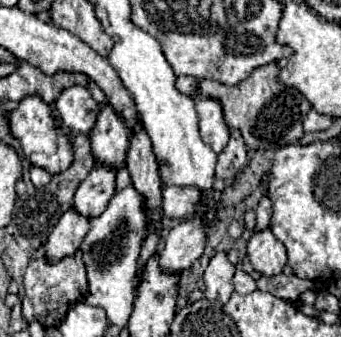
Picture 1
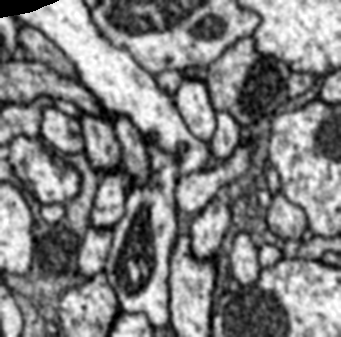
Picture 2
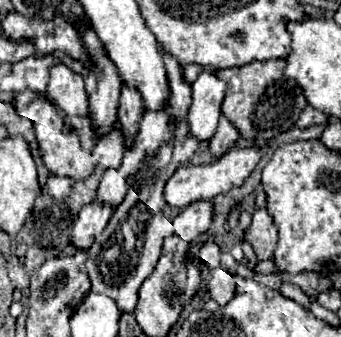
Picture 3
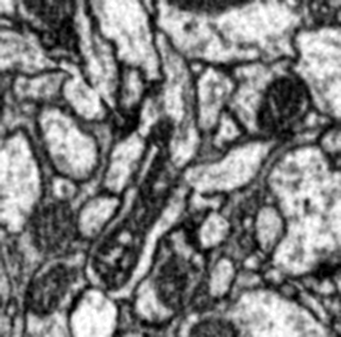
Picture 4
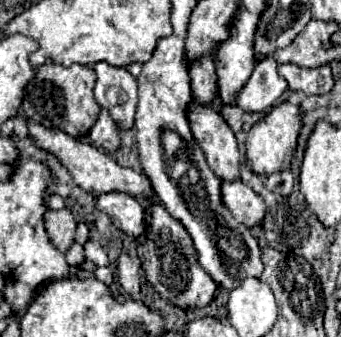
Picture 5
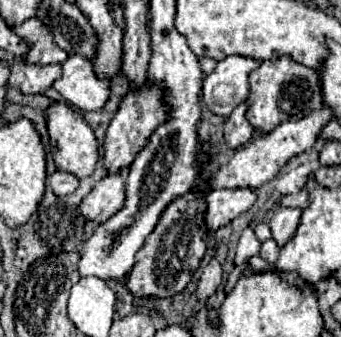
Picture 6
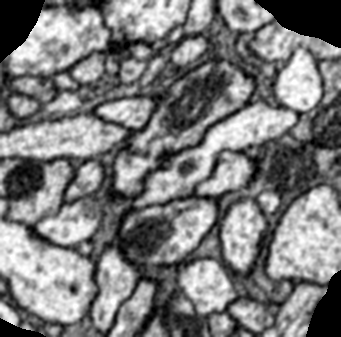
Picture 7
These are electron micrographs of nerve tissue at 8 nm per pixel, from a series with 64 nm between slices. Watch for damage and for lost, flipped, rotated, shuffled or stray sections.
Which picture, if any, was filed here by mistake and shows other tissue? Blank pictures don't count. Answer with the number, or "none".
none

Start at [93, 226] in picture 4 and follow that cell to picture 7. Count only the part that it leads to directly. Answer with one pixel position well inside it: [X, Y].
[233, 170]

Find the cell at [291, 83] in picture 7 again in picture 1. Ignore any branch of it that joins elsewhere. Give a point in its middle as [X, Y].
[84, 329]

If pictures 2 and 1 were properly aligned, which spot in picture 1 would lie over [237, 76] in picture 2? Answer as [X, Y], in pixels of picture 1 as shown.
[260, 98]

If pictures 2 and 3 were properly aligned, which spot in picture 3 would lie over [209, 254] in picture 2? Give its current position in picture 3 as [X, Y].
[193, 267]

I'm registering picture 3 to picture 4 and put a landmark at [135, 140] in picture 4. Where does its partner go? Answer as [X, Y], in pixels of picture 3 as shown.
[119, 128]

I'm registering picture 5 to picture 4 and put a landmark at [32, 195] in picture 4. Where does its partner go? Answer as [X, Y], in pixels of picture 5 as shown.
[315, 189]

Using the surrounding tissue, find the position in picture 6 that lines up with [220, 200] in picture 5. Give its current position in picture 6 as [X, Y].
[120, 200]

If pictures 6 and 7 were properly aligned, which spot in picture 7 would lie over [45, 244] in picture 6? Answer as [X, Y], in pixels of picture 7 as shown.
[317, 158]

